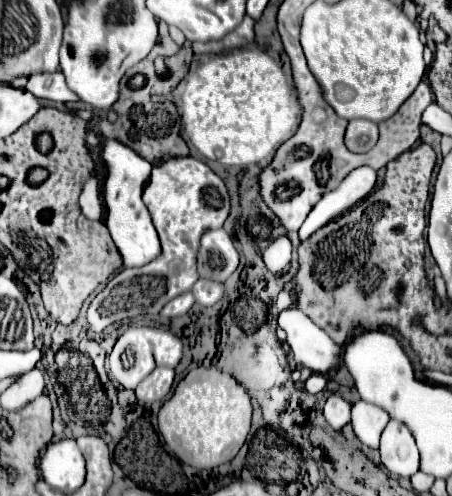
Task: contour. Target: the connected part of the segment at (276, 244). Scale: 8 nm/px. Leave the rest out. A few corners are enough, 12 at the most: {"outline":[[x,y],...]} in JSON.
{"outline":[[279,236],[263,260],[273,274],[291,262],[291,240]]}

